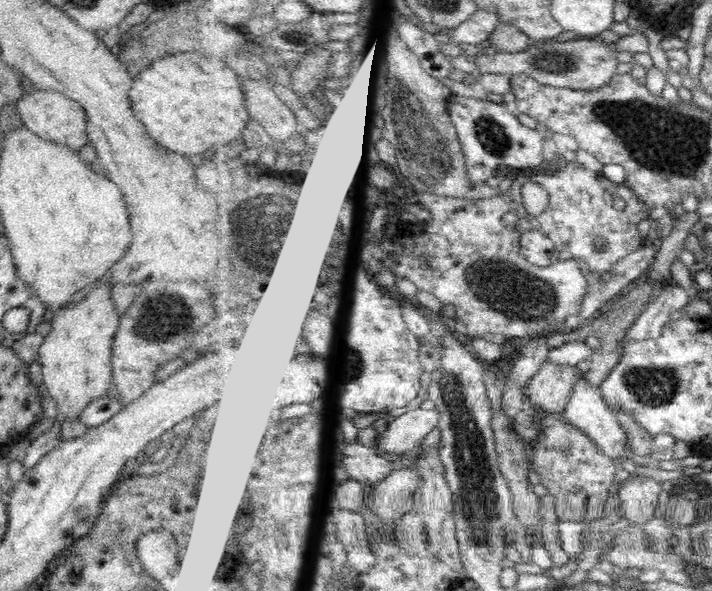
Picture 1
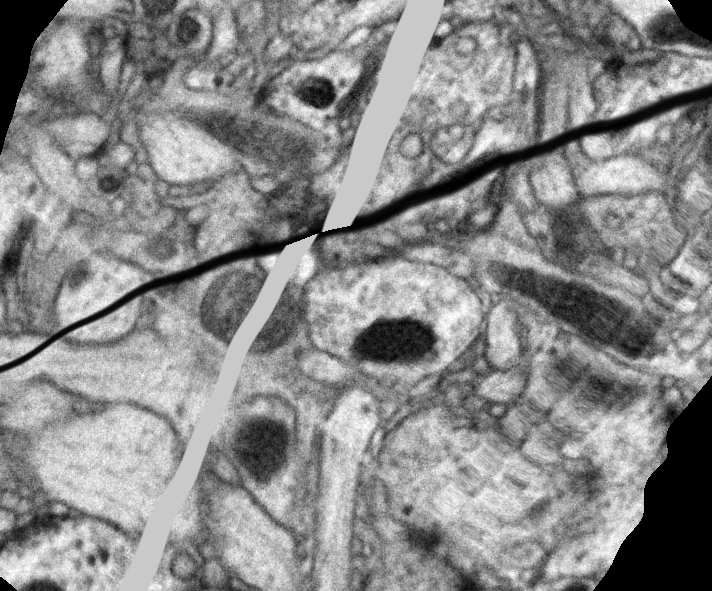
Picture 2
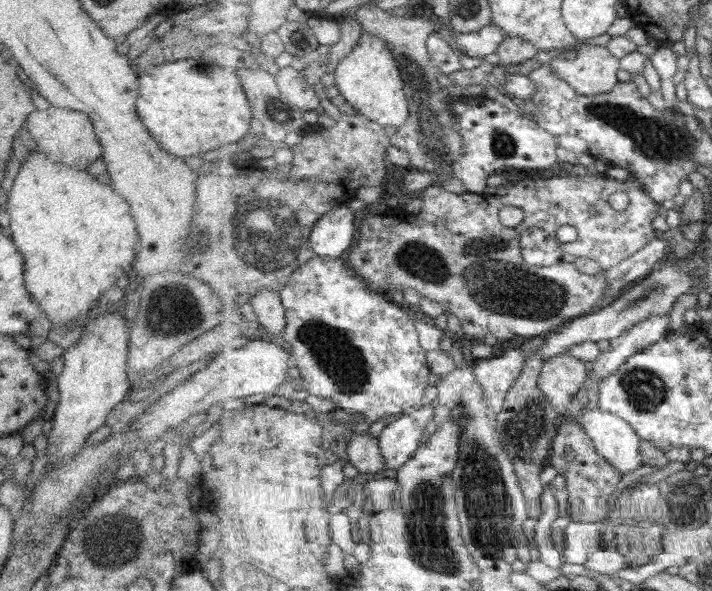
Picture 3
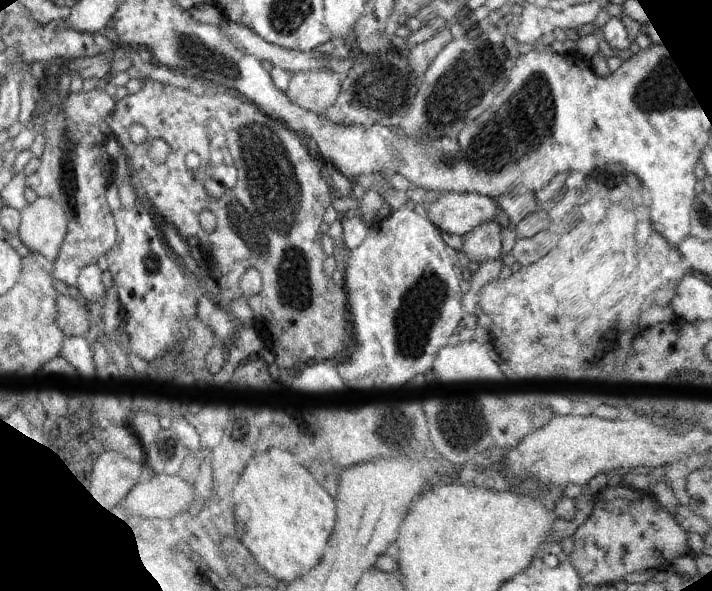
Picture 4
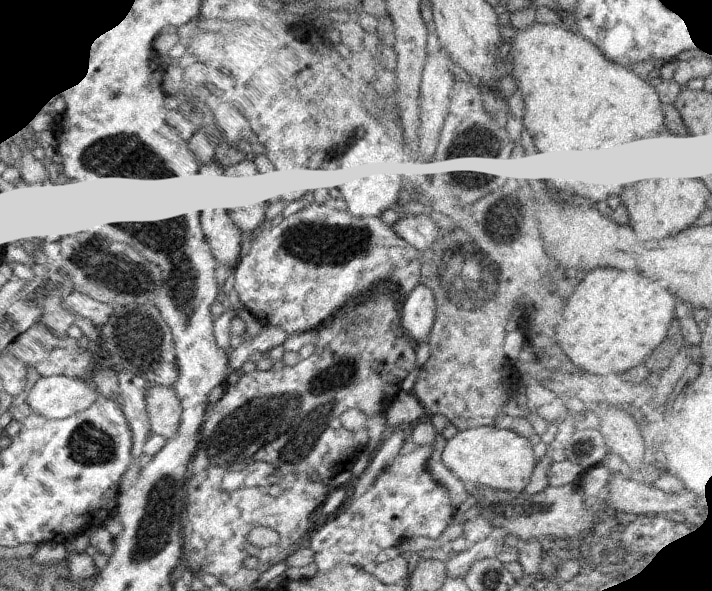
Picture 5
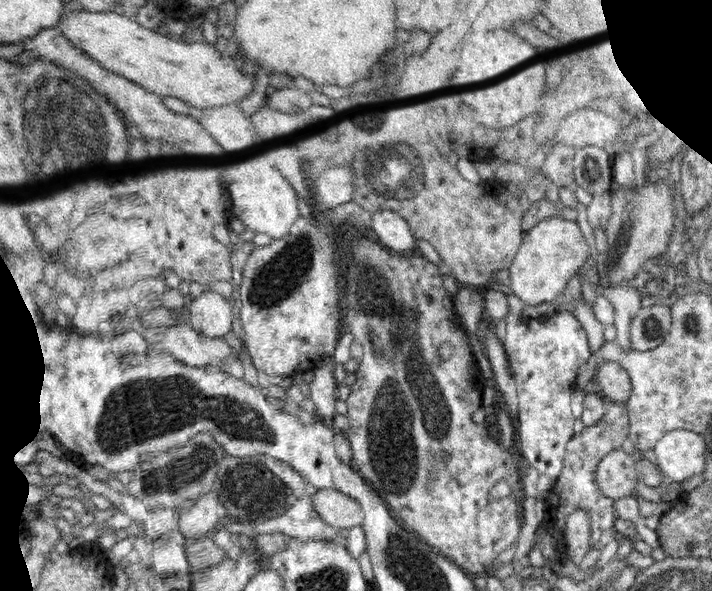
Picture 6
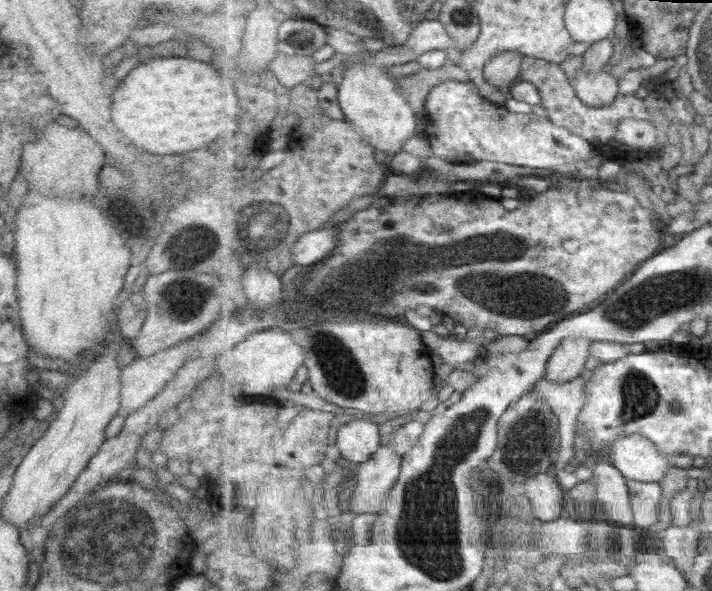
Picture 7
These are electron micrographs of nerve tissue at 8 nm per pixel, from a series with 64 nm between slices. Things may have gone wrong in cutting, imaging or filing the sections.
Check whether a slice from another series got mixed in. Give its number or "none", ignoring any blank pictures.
none

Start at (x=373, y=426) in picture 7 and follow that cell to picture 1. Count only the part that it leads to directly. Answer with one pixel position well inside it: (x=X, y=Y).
(x=363, y=464)

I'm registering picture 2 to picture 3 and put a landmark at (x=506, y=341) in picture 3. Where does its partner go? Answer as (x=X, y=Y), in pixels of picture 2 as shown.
(x=489, y=195)

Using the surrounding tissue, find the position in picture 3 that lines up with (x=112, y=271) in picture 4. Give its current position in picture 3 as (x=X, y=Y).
(x=521, y=111)

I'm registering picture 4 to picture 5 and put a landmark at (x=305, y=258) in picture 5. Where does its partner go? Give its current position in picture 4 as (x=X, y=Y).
(x=414, y=290)

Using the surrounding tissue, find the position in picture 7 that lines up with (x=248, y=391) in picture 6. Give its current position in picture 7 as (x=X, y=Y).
(x=436, y=422)

